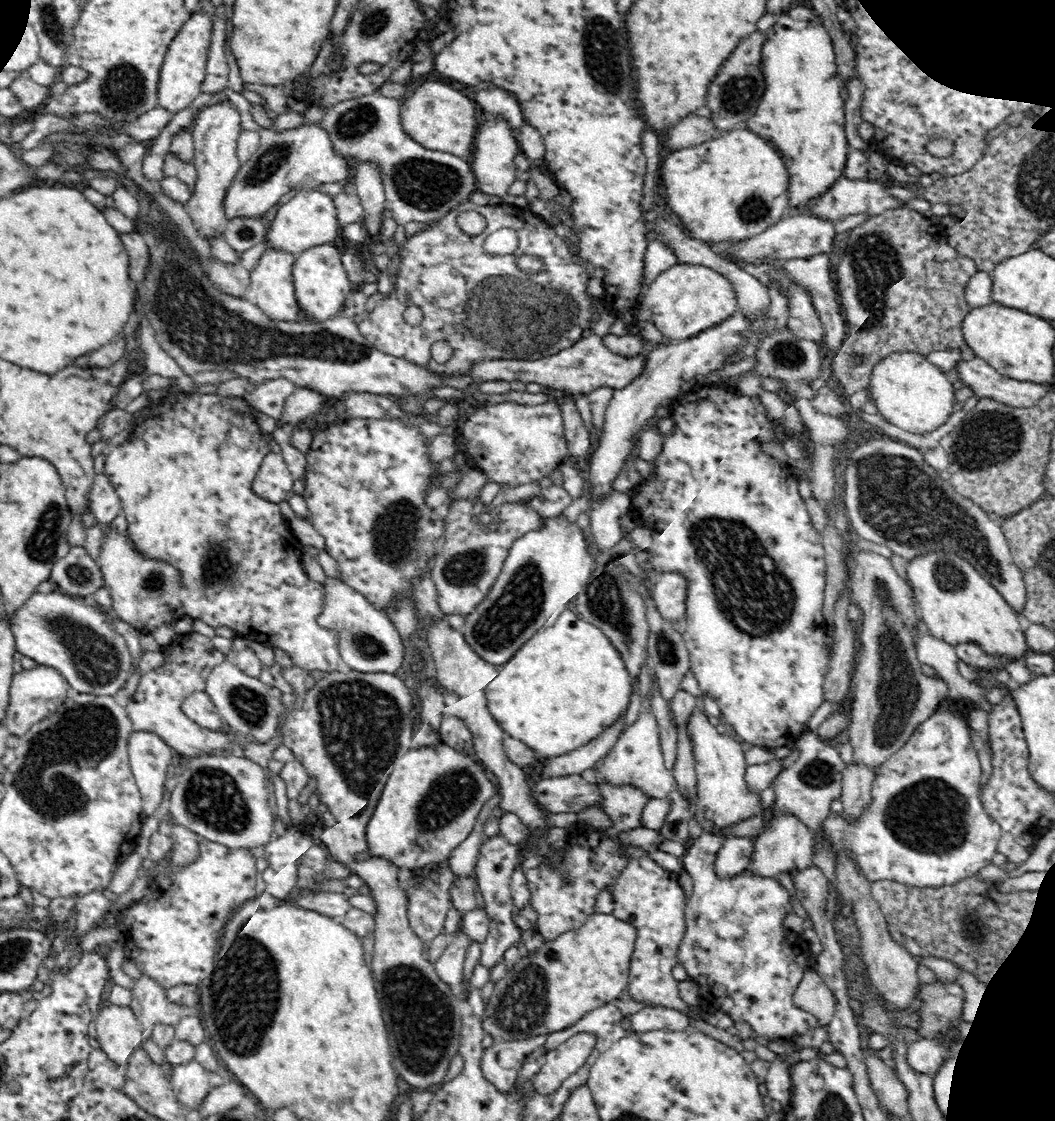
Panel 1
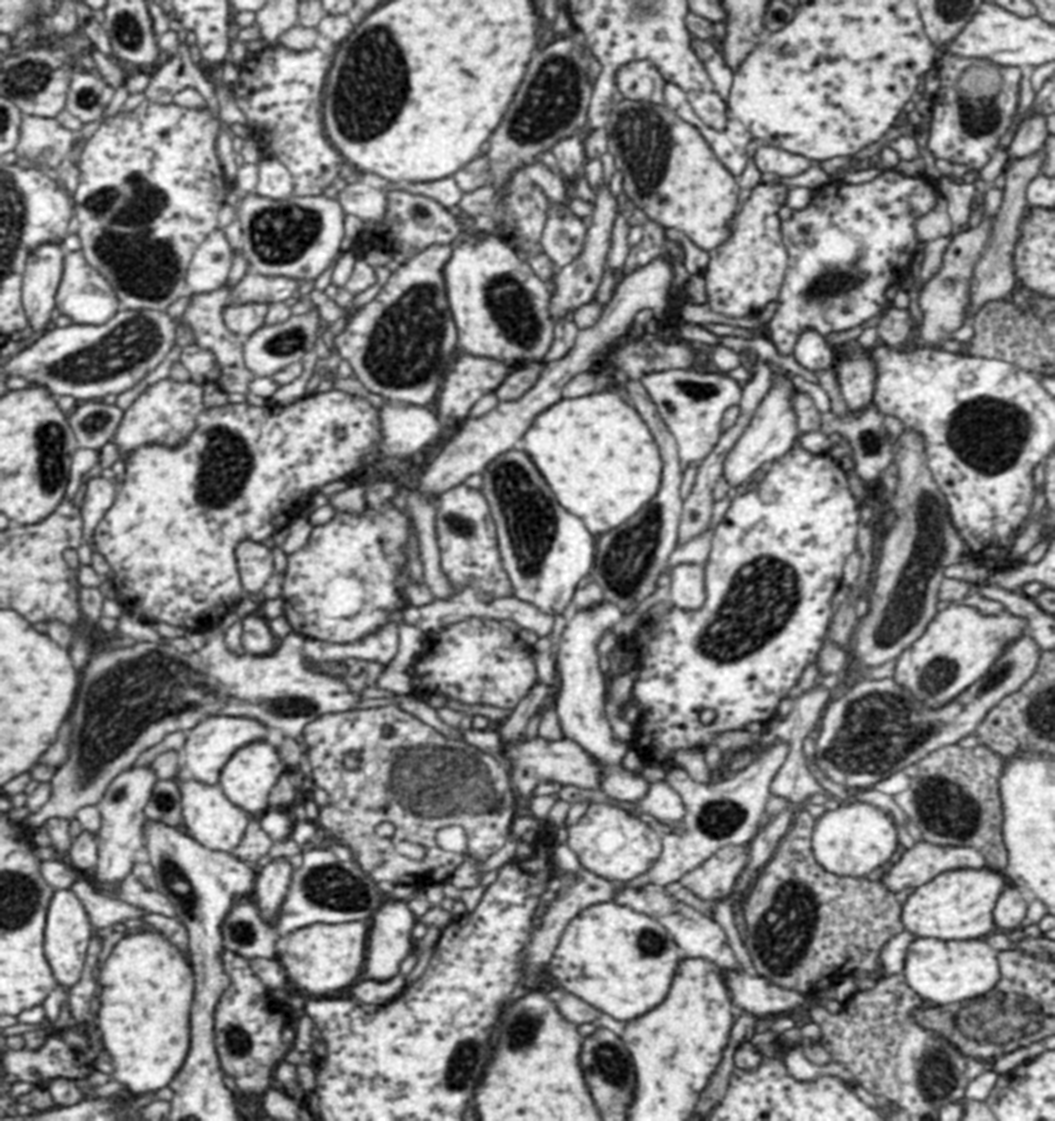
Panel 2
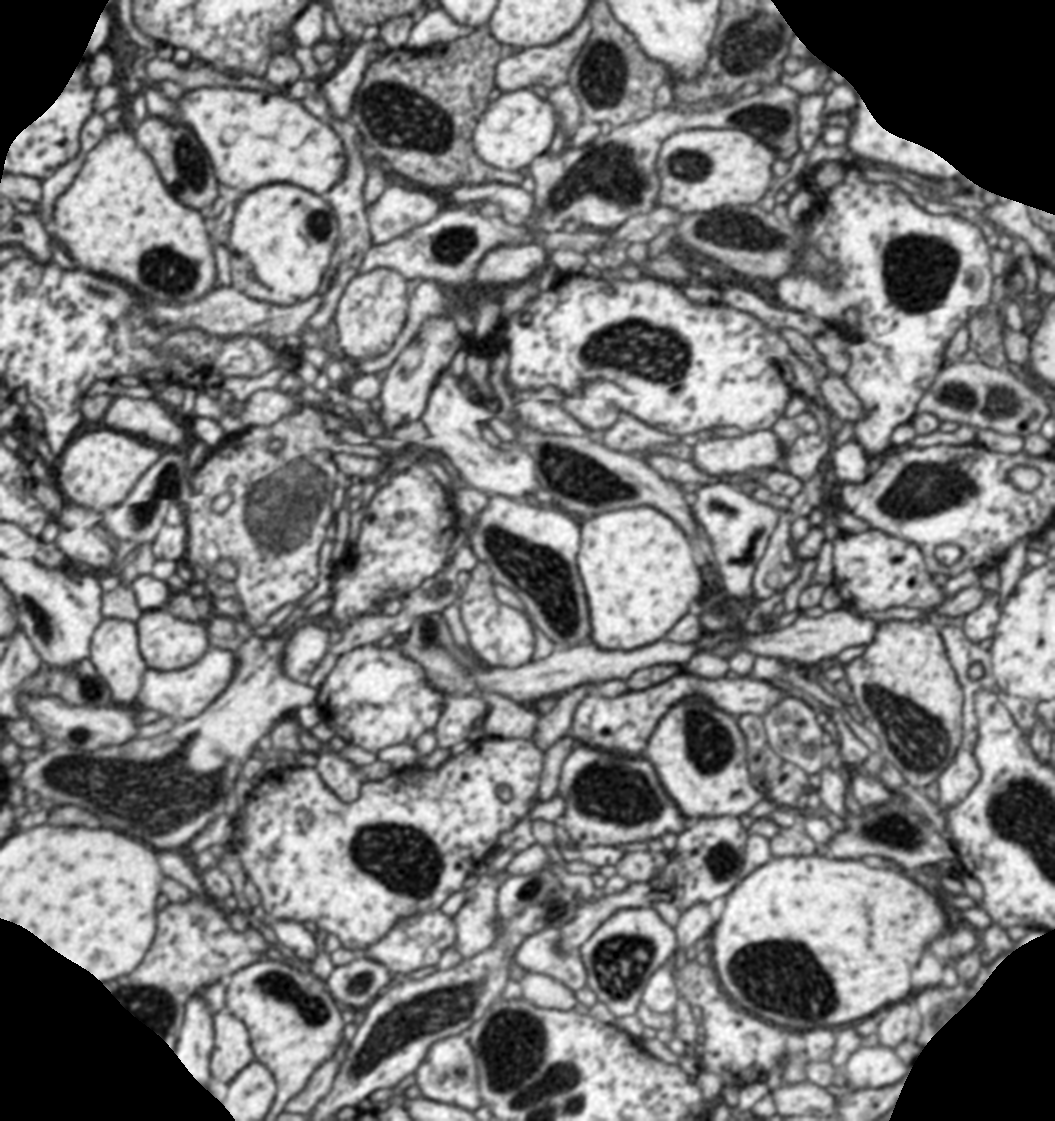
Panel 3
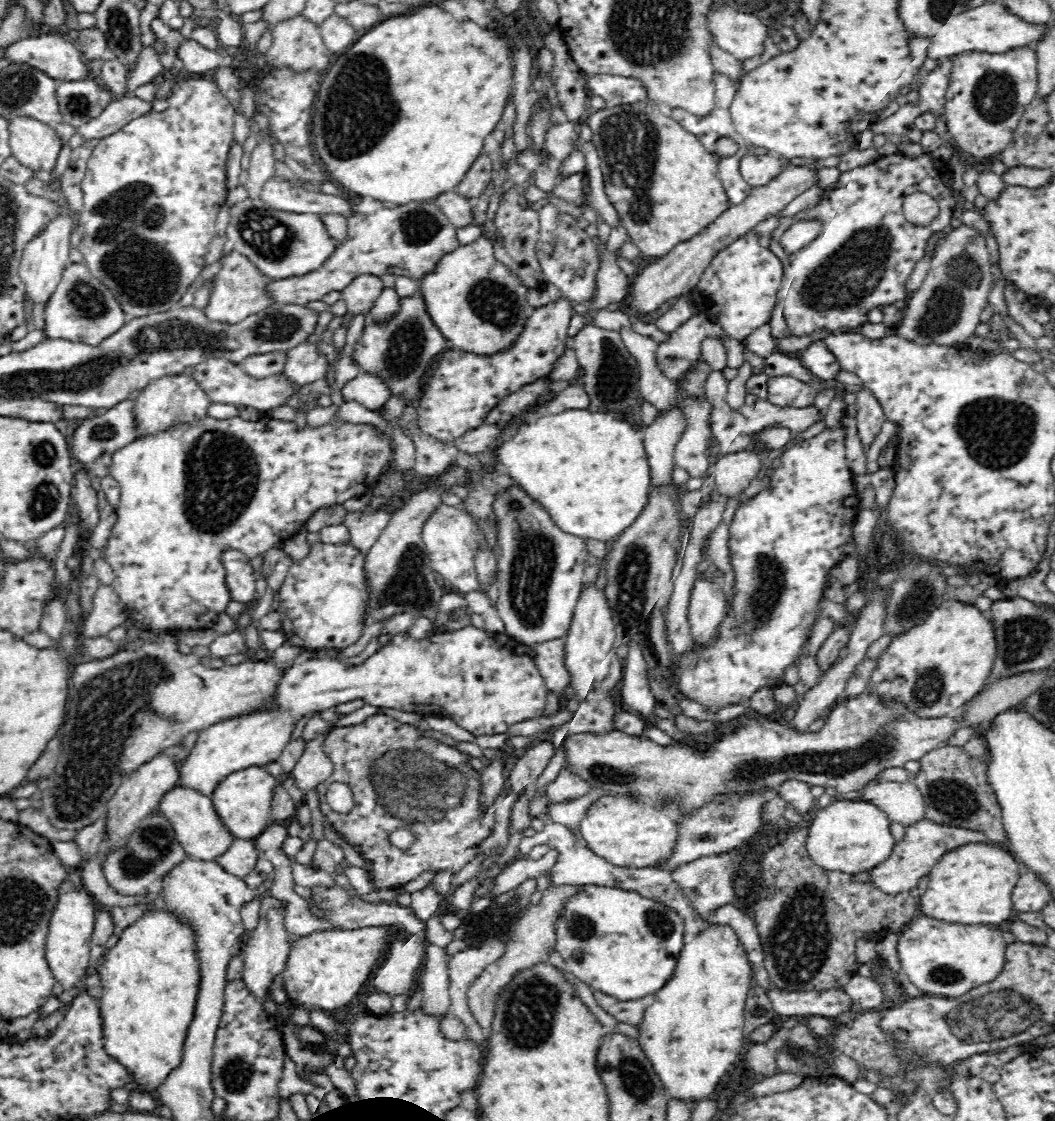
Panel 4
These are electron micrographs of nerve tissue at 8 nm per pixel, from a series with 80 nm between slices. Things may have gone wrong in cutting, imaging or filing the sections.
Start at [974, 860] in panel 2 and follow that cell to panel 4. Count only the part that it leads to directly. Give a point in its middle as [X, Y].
[925, 844]

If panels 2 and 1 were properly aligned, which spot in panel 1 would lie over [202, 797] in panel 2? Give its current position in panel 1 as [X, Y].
[283, 238]

